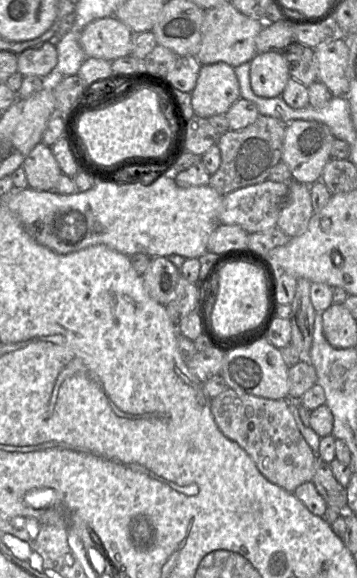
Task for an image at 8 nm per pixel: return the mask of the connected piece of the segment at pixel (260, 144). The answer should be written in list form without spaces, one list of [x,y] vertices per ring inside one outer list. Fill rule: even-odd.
[[[259,114],[256,121],[239,130],[228,130],[217,142],[221,164],[211,175],[209,184],[221,195],[268,179],[271,169],[281,161],[286,124],[271,116]]]

